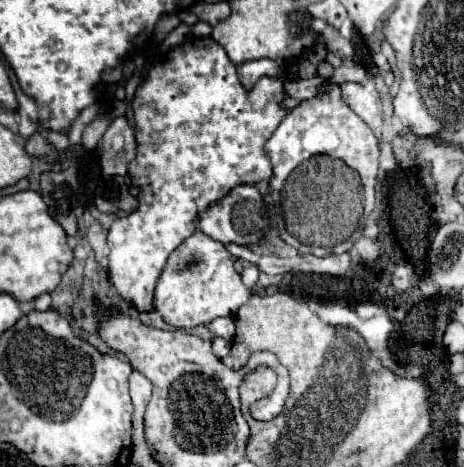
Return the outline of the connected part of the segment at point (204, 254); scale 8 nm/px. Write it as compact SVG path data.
M196 231L170 253L156 283L154 309L168 325L180 329L192 329L202 323L210 323L216 317L234 317L238 307L242 307L252 295L236 273L234 263L236 257L220 241Z

